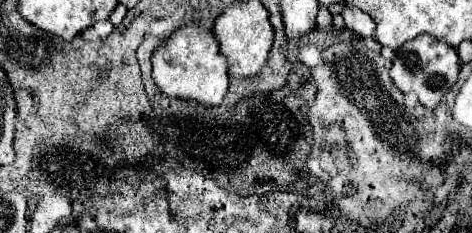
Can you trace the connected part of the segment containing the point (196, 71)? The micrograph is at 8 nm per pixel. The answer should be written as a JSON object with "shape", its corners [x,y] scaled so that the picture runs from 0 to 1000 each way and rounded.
{"shape":[[[388,107],[367,150],[358,150],[345,193],[320,245],[324,262],[324,339],[333,373],[375,425],[422,433],[434,451],[464,451],[481,399],[485,313],[481,262],[464,227],[464,193],[456,150],[426,107]]]}

